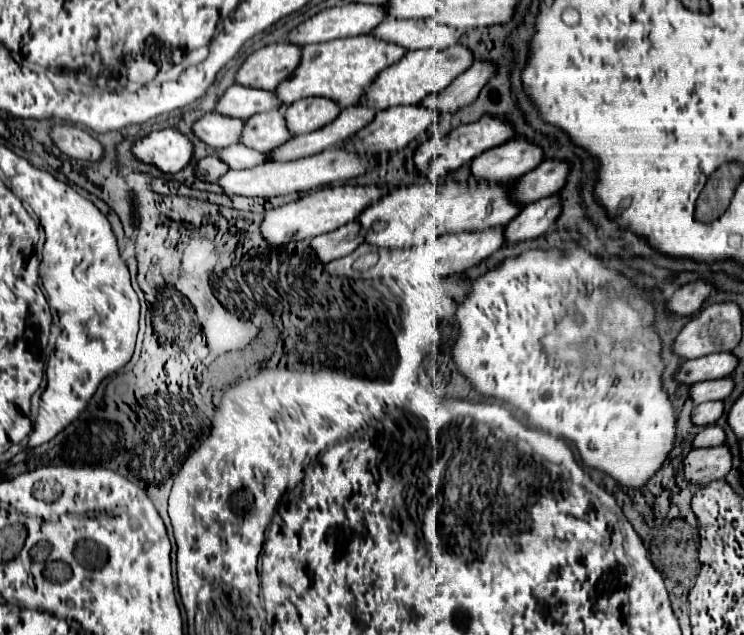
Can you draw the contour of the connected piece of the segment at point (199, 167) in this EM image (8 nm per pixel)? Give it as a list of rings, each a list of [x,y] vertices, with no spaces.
[[[205,156],[195,164],[195,176],[203,182],[215,182],[219,176],[223,176],[229,168],[223,164],[217,156]]]

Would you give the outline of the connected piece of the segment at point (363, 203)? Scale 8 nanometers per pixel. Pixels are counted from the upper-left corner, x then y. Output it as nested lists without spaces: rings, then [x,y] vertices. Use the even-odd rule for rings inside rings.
[[[333,186],[333,188],[323,188],[313,194],[307,194],[291,204],[285,204],[281,208],[273,208],[263,214],[261,220],[261,236],[275,246],[283,246],[291,240],[305,240],[313,238],[317,234],[325,234],[331,230],[341,228],[347,222],[353,222],[363,208],[379,200],[389,188],[383,186]]]

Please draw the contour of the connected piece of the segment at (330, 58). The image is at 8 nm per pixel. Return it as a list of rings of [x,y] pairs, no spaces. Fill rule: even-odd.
[[[367,34],[347,40],[331,40],[327,44],[303,46],[299,66],[287,80],[283,80],[275,88],[275,98],[279,100],[279,108],[287,108],[295,100],[309,96],[329,98],[335,100],[335,104],[339,104],[341,108],[347,108],[355,104],[359,96],[363,96],[369,82],[373,82],[381,70],[395,64],[403,54],[405,54],[403,48],[383,40],[375,40]]]

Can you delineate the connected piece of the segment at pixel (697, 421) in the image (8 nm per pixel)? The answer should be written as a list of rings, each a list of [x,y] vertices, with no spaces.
[[[703,402],[693,408],[691,422],[695,426],[709,426],[723,414],[723,402]]]

